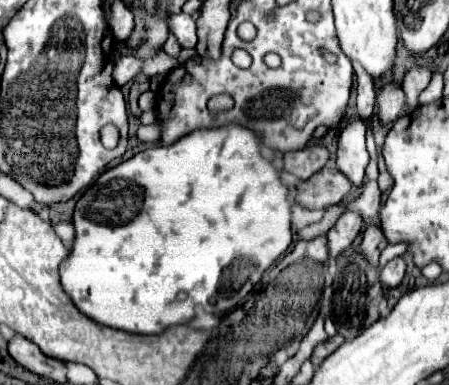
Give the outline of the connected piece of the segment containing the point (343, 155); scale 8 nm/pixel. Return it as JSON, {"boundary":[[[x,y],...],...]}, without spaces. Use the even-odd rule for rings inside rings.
{"boundary":[[[355,120],[339,134],[337,148],[337,168],[343,172],[353,186],[361,186],[365,178],[365,166],[369,162],[366,147],[366,123]]]}

